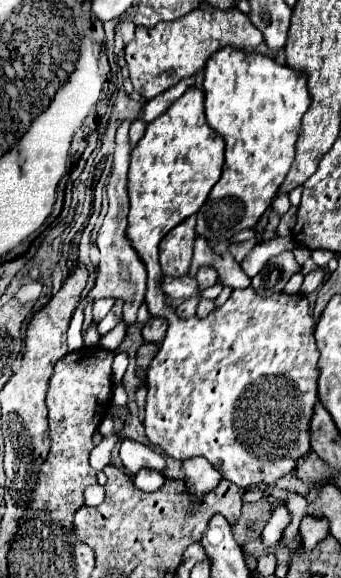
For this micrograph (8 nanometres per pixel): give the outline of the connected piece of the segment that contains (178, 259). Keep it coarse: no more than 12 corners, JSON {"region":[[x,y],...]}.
{"region":[[195,216],[177,224],[159,248],[165,276],[185,276],[193,258]]}

